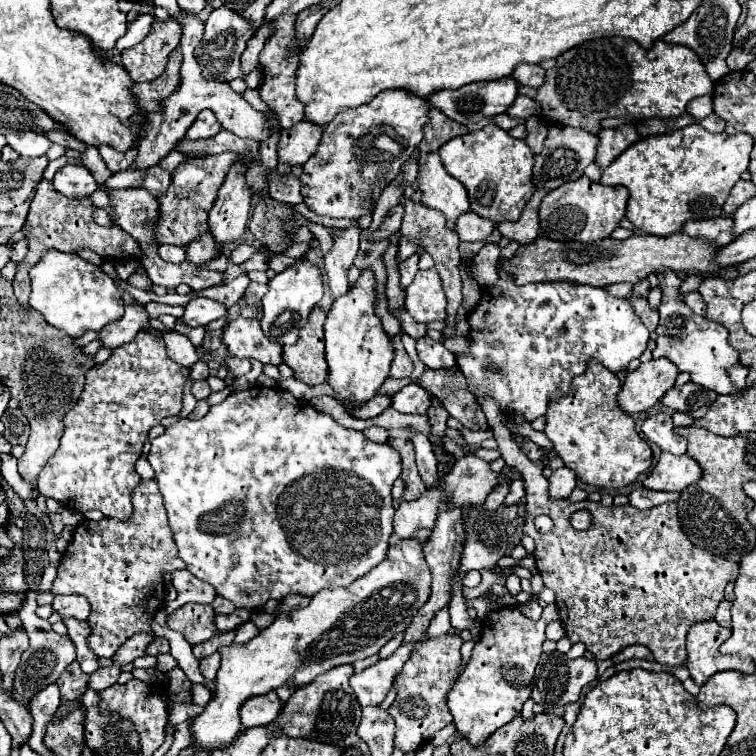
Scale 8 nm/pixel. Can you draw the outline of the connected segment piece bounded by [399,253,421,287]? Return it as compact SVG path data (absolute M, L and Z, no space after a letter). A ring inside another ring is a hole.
M413 253L407 261L401 261L399 269L401 269L401 283L403 283L403 287L407 287L413 281L415 273L419 271L419 267L417 267L419 257L421 257L421 253Z

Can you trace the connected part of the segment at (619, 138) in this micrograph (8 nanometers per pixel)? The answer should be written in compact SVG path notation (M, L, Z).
M619 125L617 129L601 129L599 131L599 153L597 153L597 165L605 169L611 165L613 159L617 159L629 145L639 141L641 135L631 125Z

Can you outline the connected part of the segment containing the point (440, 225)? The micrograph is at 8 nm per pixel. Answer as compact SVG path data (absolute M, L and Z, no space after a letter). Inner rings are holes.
M401 197L401 205L405 207L405 215L403 215L403 223L401 223L401 237L409 239L409 241L419 241L419 247L423 251L427 251L433 261L435 261L435 269L439 271L439 277L443 281L443 289L447 295L447 329L445 329L445 341L443 345L451 351L451 353L461 353L461 349L467 349L467 337L453 337L453 327L455 327L455 311L461 305L461 279L459 279L459 237L453 229L449 229L445 225L445 217L443 213L437 213L435 209L423 205L421 201L409 199L409 197Z

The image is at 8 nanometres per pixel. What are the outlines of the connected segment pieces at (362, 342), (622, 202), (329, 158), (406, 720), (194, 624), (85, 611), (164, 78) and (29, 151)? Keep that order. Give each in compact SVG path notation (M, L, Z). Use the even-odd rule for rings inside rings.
M363 269L357 283L333 301L325 319L325 349L329 363L327 383L341 399L353 401L355 405L363 405L377 395L377 389L389 377L391 361L395 357L391 337L385 333L381 319L375 313L375 287L377 283L373 271Z
M587 175L577 181L569 181L563 187L549 191L539 207L541 229L547 239L555 241L599 241L613 233L619 221L625 217L629 191L625 187L605 187L601 183L591 181Z
M387 89L379 93L371 103L345 109L325 127L317 153L303 165L301 193L305 205L317 215L359 219L373 211L379 193L387 187L387 181L395 179L401 165L413 155L415 147L423 139L423 127L427 119L429 103L405 89ZM391 133L391 141L397 143L397 153L377 147L377 139Z
M443 635L425 639L421 643L415 643L409 659L405 661L401 673L395 675L393 687L397 689L397 699L389 707L389 715L395 721L395 747L403 753L417 751L425 743L433 739L437 731L441 731L445 725L453 721L445 695L449 693L453 679L457 677L457 671L461 667L461 649L463 641L459 635Z
M191 603L167 615L167 627L173 631L179 631L191 645L197 645L219 635L219 629L215 627L213 619L215 619L215 613L211 605Z
M55 595L53 609L61 617L75 617L75 619L87 619L89 617L89 605L83 595Z
M177 47L171 53L167 69L161 77L157 77L155 81L149 81L149 83L135 83L133 93L139 99L139 107L143 111L147 111L147 113L159 111L161 109L159 105L163 105L163 101L167 101L167 97L175 93L175 89L179 87L179 79L181 79L179 77L181 61L183 61L183 55L181 55L181 49Z
M25 131L25 133L9 133L7 137L7 145L11 149L15 149L21 157L39 157L45 155L51 141L45 135L33 133L33 131Z

